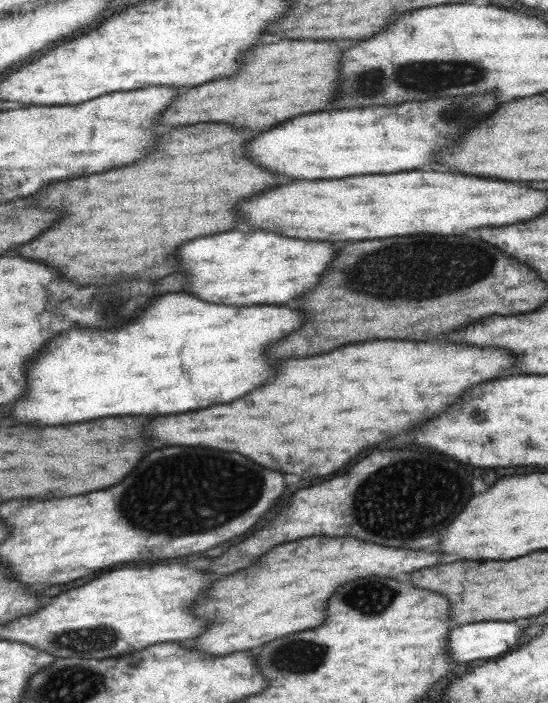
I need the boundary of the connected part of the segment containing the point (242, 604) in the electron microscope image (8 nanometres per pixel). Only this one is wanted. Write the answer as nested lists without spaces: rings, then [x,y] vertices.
[[[313,535],[293,539],[291,542],[269,548],[255,568],[235,572],[235,576],[215,580],[211,592],[195,606],[195,612],[209,618],[211,624],[203,636],[189,640],[195,649],[225,656],[239,650],[255,648],[275,636],[287,636],[299,630],[313,630],[325,620],[325,602],[341,584],[365,576],[397,576],[401,572],[415,572],[437,564],[439,552],[383,548],[371,542],[361,542],[355,537],[324,537]]]

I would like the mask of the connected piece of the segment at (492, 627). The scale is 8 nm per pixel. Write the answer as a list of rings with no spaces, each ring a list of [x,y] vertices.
[[[479,622],[465,624],[451,632],[451,660],[473,662],[489,660],[509,652],[521,638],[523,626],[517,622]]]

